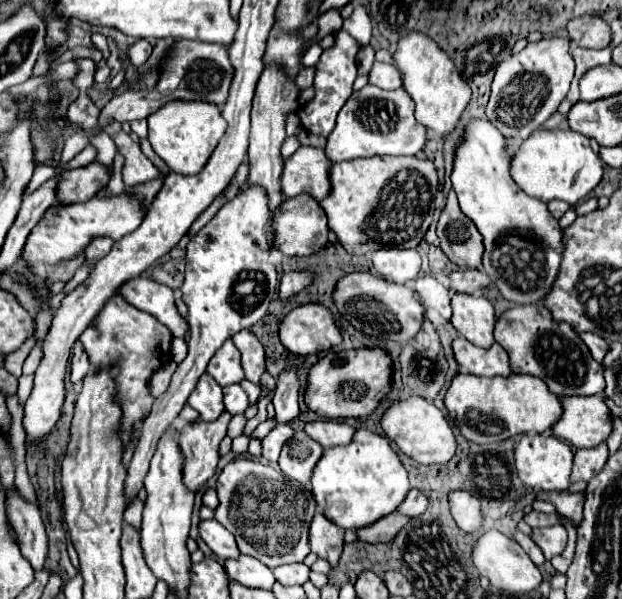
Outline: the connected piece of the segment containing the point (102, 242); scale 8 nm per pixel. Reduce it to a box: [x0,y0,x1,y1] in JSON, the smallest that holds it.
[85,236,113,266]

